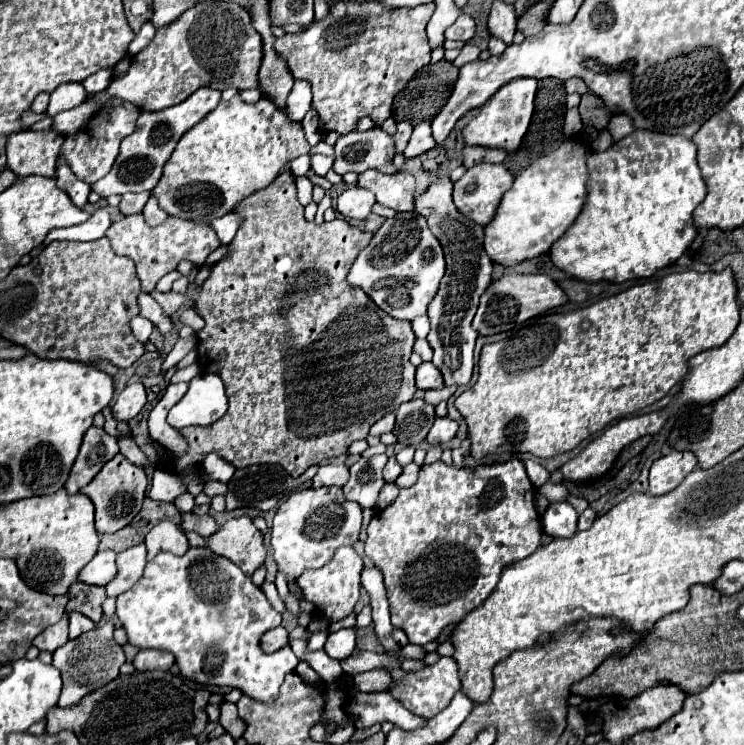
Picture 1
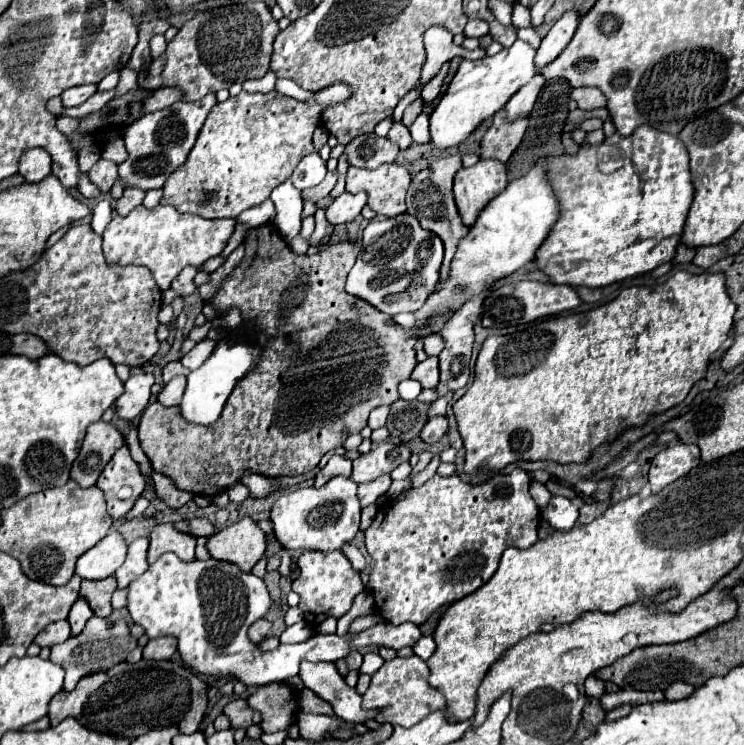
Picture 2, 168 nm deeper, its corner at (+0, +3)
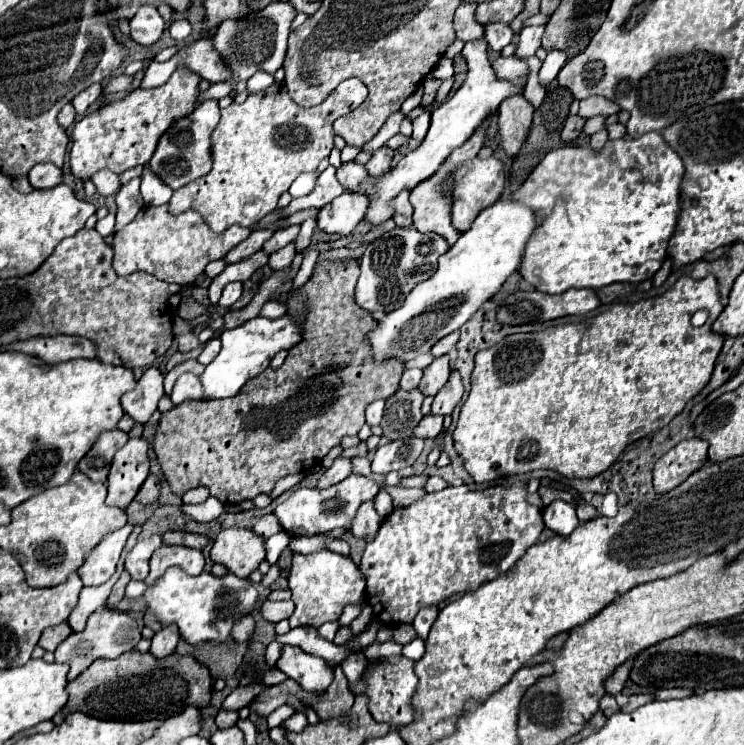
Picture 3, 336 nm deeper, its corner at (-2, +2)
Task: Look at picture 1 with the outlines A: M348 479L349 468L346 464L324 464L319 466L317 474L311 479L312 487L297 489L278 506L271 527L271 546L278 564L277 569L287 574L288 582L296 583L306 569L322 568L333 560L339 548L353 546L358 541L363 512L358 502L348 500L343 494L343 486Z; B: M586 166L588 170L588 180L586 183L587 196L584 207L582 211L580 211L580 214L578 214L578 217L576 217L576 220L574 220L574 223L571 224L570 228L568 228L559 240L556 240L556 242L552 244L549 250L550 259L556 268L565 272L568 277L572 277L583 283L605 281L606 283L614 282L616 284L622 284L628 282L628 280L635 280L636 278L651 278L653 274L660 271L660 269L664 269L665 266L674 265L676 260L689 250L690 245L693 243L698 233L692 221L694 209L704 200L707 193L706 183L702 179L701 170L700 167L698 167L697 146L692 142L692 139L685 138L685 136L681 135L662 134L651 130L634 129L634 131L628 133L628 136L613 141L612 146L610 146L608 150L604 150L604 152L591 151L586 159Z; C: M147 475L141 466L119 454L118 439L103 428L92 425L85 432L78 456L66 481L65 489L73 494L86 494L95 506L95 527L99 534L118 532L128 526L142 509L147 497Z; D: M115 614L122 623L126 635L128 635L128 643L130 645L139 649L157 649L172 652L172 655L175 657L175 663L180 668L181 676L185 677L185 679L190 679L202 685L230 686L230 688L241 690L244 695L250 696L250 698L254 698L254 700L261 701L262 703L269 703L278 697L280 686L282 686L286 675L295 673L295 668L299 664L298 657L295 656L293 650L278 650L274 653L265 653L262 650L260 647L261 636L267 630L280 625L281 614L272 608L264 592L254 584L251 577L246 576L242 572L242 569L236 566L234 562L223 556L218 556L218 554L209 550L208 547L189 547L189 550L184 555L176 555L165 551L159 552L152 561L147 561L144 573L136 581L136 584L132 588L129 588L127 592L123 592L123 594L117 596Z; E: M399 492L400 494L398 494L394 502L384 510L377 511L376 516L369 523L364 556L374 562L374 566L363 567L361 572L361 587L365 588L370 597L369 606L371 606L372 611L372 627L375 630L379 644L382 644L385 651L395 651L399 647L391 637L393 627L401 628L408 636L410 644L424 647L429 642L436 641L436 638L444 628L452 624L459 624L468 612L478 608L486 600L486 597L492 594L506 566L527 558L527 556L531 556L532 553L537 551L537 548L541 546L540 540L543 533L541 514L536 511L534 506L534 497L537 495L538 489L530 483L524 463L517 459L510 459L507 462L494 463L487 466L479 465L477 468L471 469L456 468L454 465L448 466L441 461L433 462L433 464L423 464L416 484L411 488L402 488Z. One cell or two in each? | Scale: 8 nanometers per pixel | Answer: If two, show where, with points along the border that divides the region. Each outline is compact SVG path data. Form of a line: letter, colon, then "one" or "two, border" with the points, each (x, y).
A: two, border (312, 487), (318, 488), (329, 485), (342, 487)
B: one
C: two, border (118, 453), (95, 474), (81, 492)
D: one
E: two, border (374, 565), (383, 576), (389, 619), (392, 627)

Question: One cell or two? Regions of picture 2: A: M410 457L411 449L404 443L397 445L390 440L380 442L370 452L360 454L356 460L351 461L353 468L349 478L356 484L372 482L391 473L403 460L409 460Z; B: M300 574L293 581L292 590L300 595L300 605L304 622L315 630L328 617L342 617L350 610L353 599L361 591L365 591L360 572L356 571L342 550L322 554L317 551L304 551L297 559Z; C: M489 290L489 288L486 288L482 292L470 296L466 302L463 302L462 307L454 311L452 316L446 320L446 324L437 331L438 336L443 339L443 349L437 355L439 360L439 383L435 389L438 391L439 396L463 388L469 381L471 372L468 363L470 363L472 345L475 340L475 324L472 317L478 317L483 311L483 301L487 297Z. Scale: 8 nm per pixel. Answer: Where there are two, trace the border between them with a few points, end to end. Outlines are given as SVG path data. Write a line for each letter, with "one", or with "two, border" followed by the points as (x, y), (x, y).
A: one
B: one
C: one

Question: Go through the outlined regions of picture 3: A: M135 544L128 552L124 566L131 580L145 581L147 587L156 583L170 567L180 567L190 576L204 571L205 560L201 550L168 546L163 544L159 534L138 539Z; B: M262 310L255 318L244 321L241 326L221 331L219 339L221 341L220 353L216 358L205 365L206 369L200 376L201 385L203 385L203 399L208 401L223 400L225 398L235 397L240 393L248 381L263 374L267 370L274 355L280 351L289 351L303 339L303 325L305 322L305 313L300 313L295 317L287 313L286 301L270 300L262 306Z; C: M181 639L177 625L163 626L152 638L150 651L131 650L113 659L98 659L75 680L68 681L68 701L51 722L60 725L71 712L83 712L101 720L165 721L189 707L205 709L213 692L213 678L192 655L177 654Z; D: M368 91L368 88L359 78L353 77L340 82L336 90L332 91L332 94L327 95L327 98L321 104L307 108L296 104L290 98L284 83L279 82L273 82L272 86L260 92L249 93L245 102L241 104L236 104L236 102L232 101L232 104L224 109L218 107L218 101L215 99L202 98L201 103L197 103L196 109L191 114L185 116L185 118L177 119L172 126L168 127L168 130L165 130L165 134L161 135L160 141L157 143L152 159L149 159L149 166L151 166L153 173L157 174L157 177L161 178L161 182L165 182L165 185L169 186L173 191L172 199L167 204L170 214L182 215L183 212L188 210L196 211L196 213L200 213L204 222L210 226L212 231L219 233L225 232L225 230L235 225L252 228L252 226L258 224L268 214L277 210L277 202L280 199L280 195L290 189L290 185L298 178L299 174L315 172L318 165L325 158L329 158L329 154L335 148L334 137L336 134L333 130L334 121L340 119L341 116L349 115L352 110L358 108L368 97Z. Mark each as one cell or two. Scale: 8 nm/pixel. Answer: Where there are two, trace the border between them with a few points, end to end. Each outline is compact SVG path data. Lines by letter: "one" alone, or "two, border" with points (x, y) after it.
A: two, border (163, 545), (150, 556), (145, 580)
B: two, border (286, 313), (273, 318), (263, 315), (258, 316)
C: two, border (175, 651), (164, 657), (156, 657), (149, 652)
D: two, border (221, 109), (217, 124), (211, 133), (211, 169), (173, 191)

